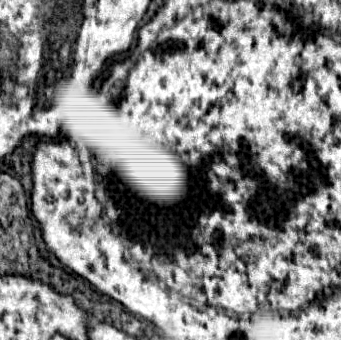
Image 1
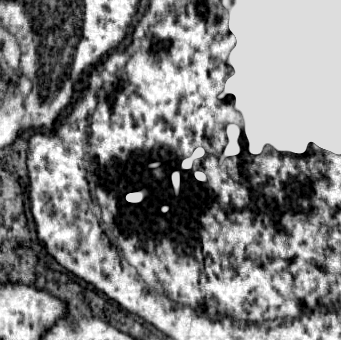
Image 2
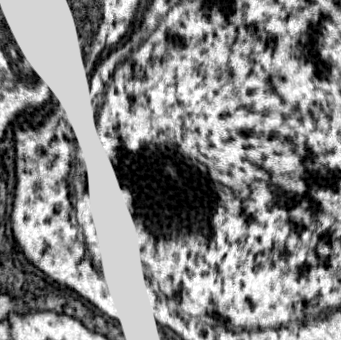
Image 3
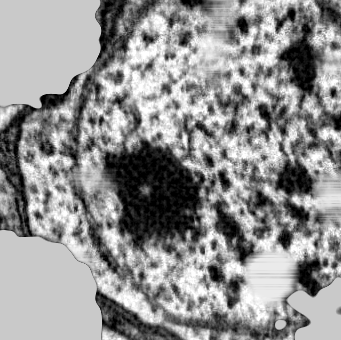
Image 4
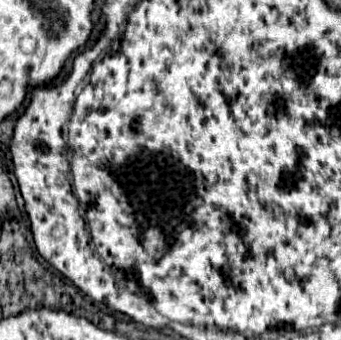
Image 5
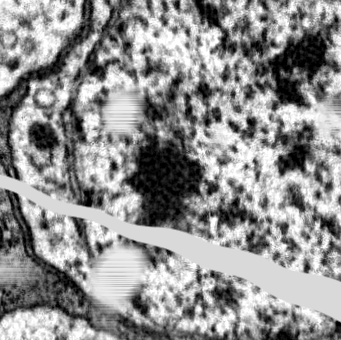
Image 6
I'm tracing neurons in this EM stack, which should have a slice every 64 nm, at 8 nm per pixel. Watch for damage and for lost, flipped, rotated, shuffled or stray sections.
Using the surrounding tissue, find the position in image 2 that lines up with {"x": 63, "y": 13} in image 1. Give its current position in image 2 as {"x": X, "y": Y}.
{"x": 63, "y": 13}

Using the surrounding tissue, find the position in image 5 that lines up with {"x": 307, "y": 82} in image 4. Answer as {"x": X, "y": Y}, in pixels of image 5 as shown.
{"x": 307, "y": 80}

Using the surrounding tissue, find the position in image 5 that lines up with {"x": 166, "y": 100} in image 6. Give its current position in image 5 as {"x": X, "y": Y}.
{"x": 157, "y": 112}

